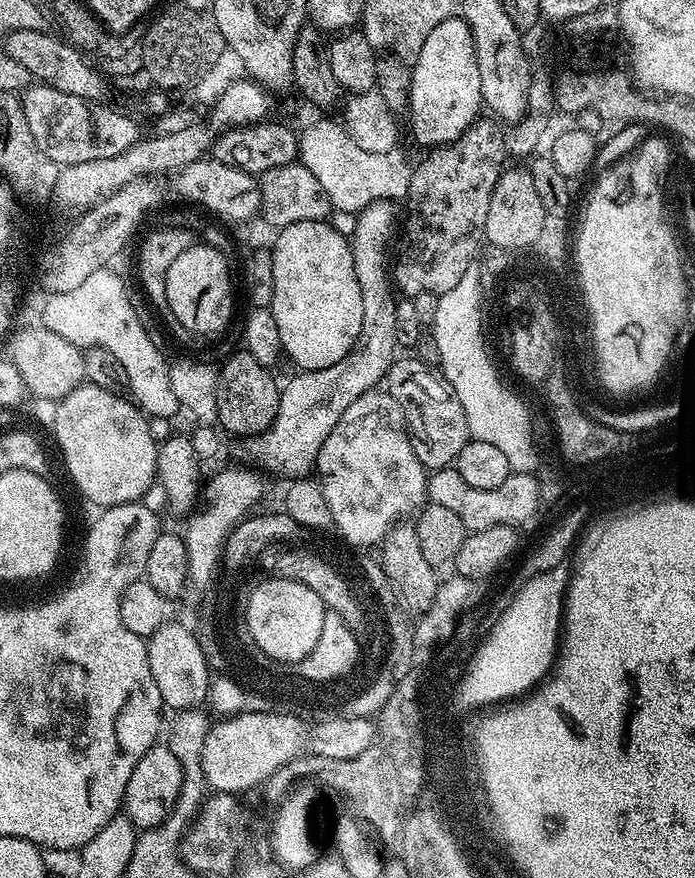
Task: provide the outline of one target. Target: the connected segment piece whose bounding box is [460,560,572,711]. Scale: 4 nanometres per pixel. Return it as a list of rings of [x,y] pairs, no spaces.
[[[563,560],[549,571],[525,579],[522,588],[513,597],[508,608],[502,614],[498,624],[482,641],[482,646],[471,655],[468,680],[464,680],[464,688],[460,688],[460,700],[468,704],[470,711],[479,707],[482,702],[502,698],[506,694],[514,694],[518,690],[537,687],[551,671],[558,654],[559,641],[562,634],[564,596],[568,590],[571,576],[571,563]]]

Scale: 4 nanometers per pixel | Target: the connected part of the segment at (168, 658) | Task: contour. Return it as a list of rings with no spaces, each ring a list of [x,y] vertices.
[[[165,622],[154,635],[147,637],[146,643],[150,674],[154,674],[154,682],[158,685],[158,694],[164,708],[179,710],[201,707],[205,703],[203,700],[209,699],[209,668],[193,629],[188,624]]]

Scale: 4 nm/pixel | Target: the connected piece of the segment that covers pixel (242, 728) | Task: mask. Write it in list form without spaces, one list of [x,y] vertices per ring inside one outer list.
[[[251,710],[241,711],[239,714],[232,714],[229,720],[221,724],[213,723],[206,734],[206,744],[202,746],[202,770],[206,774],[206,782],[209,789],[216,792],[229,794],[241,794],[247,788],[255,784],[263,785],[274,773],[286,762],[295,760],[301,755],[306,744],[306,728],[300,725],[301,717],[296,714],[285,714],[282,712],[257,712]]]

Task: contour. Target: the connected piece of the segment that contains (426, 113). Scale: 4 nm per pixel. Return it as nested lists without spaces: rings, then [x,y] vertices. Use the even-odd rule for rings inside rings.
[[[456,14],[438,22],[438,26],[430,30],[430,38],[426,38],[426,46],[422,46],[411,69],[407,109],[412,112],[412,132],[417,142],[443,146],[457,140],[476,123],[484,104],[474,38],[468,23]]]

